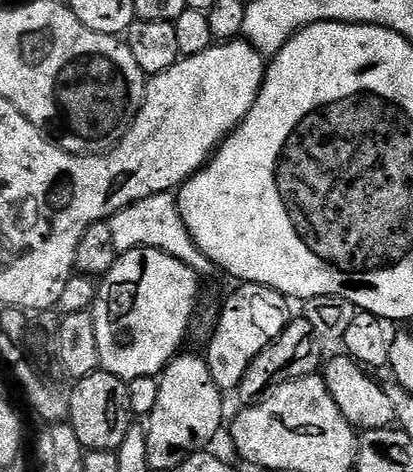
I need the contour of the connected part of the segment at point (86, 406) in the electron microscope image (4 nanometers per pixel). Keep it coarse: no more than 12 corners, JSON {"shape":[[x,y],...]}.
{"shape":[[103,371],[71,386],[85,451],[119,451],[134,427],[129,382]]}

